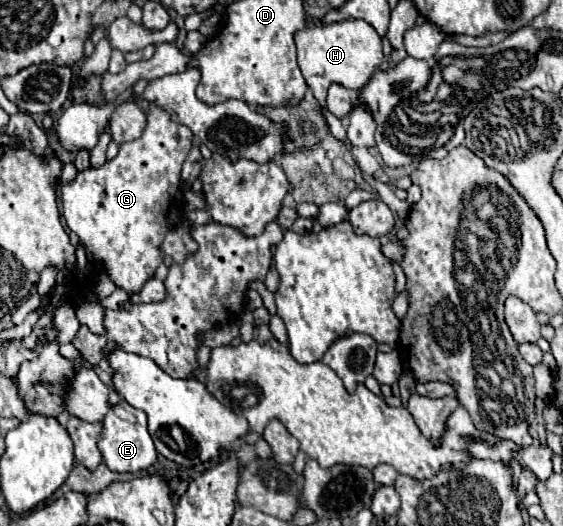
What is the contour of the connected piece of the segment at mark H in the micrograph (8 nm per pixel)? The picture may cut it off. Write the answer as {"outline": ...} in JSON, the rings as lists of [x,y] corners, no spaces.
{"outline":[[[362,19],[354,21],[340,21],[340,23],[330,23],[330,25],[316,25],[316,27],[304,27],[294,35],[296,47],[298,47],[298,67],[312,91],[312,95],[318,99],[318,103],[323,107],[324,117],[331,133],[341,141],[349,143],[346,131],[340,119],[327,111],[325,101],[328,87],[332,83],[338,83],[346,89],[360,91],[372,71],[380,65],[382,61],[382,43],[378,33]]]}

